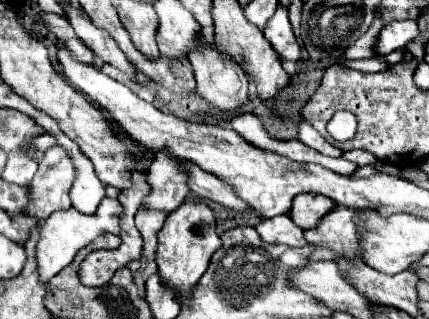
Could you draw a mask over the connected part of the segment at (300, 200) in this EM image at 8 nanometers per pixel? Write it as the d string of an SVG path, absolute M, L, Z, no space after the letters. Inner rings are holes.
M299 194L293 200L291 206L291 220L295 220L295 224L299 224L299 228L307 230L313 228L331 208L333 208L333 200L319 196L319 194Z

